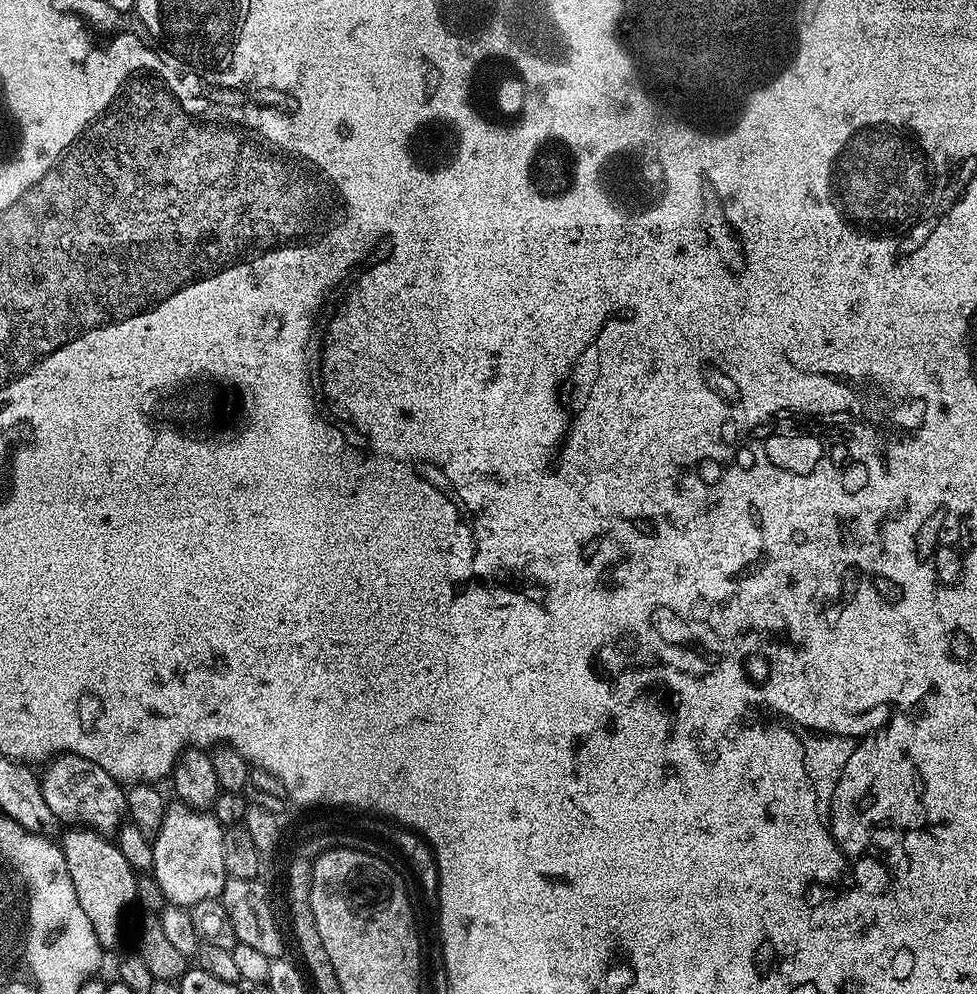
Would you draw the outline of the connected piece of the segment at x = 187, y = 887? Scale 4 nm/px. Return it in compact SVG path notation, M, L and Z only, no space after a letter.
M169 803L162 826L152 840L154 862L150 872L156 877L169 905L191 910L206 898L218 898L224 892L229 874L222 854L225 825L220 825L208 810L192 808L189 804Z

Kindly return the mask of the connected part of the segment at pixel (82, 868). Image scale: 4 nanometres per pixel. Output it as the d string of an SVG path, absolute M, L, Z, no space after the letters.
M72 826L67 831L59 845L66 858L66 870L70 870L70 882L74 882L74 894L78 894L78 903L86 910L86 918L90 918L90 926L94 926L100 945L116 944L124 924L124 911L128 903L132 904L136 899L137 873L105 833L97 832L91 826Z

